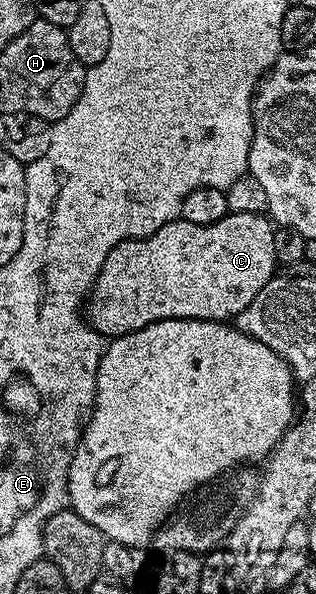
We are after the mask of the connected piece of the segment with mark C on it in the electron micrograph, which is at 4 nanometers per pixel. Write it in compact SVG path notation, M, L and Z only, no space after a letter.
M228 212L224 218L217 220L217 224L189 224L182 220L176 220L165 224L161 228L157 228L157 232L153 232L147 238L131 238L127 242L119 242L111 249L109 256L105 256L105 262L101 264L99 274L95 277L94 284L91 285L91 292L85 299L85 317L87 323L97 333L103 335L104 339L114 340L123 334L140 330L149 324L160 322L166 318L196 318L197 320L205 320L206 322L234 319L235 315L240 314L253 300L253 296L257 296L257 292L261 292L261 288L265 288L265 284L269 284L269 280L276 277L277 263L273 256L274 231L275 226L267 214L250 214L249 212L232 214Z

